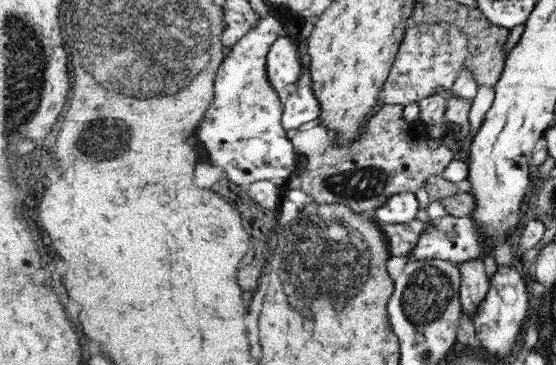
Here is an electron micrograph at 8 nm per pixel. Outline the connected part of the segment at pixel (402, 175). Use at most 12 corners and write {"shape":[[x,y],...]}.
{"shape":[[382,105],[296,184],[372,214],[442,176],[454,153]]}

